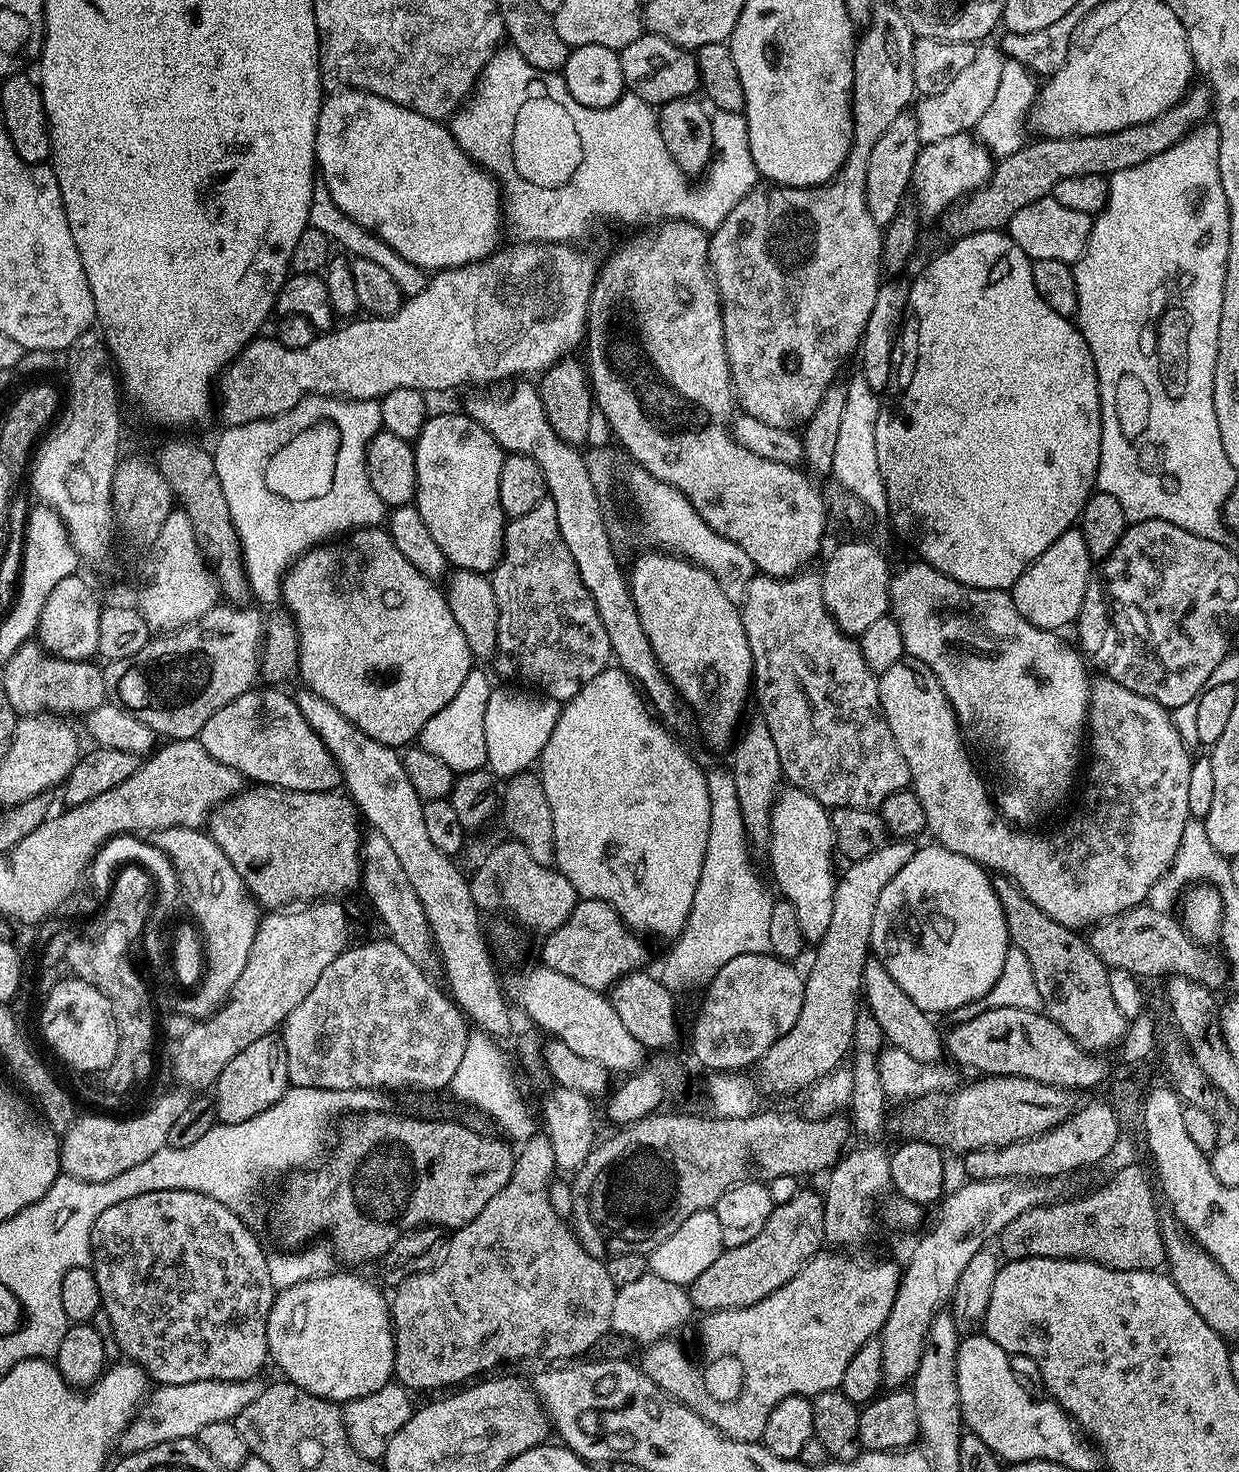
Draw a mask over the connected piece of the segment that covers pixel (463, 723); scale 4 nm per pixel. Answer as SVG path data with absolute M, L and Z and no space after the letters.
M473 667L468 673L466 682L450 698L450 702L426 726L421 730L418 737L419 747L424 748L430 754L435 754L437 758L442 758L446 766L450 766L453 772L473 772L485 767L488 762L486 754L486 702L490 698L493 685L488 684L488 676L483 672L483 667Z

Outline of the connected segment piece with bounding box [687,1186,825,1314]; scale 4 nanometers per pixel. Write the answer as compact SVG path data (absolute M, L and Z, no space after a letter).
M806 1186L801 1187L788 1202L773 1207L770 1218L766 1218L766 1224L756 1237L750 1238L750 1242L742 1246L725 1248L718 1258L714 1258L712 1265L702 1270L702 1274L698 1274L698 1278L694 1278L692 1284L687 1285L692 1307L699 1311L701 1308L701 1313L707 1314L734 1310L742 1306L754 1306L754 1302L762 1302L762 1298L786 1286L786 1282L790 1282L790 1278L794 1278L794 1274L798 1274L798 1270L806 1266L811 1256L821 1251L824 1243L824 1197L819 1191L811 1192Z

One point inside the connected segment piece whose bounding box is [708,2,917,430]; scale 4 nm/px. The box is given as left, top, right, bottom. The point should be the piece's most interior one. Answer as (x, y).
(798, 269)

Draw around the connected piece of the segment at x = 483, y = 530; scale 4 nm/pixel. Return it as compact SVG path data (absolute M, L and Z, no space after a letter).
M463 411L444 412L441 416L429 415L428 420L422 426L420 435L414 441L414 451L416 453L416 509L422 514L422 522L430 529L430 535L434 537L434 542L438 542L438 547L442 549L442 554L446 554L449 565L453 569L465 568L485 574L491 573L492 569L500 560L500 555L504 553L504 530L506 527L506 517L502 506L498 502L498 474L502 474L502 462L505 458L505 451L500 447L500 443L487 432L481 424L474 422Z

